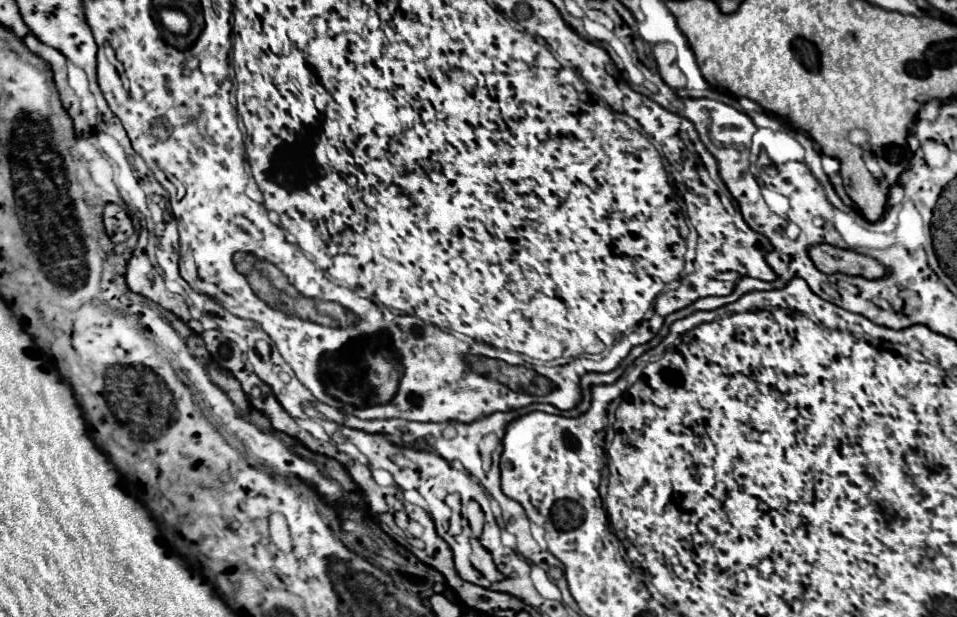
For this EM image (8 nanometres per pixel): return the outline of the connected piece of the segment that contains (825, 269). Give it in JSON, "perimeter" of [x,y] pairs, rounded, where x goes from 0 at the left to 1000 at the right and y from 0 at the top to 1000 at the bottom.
{"perimeter":[[[852,395],[852,399],[845,399],[843,408],[852,434],[860,444],[879,441],[887,447],[904,447],[908,454],[914,454],[925,441],[925,434],[916,421],[868,395]]]}

